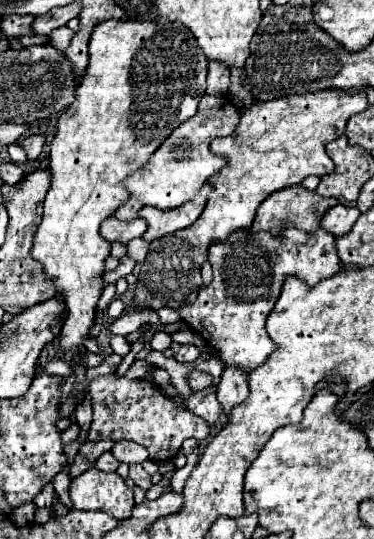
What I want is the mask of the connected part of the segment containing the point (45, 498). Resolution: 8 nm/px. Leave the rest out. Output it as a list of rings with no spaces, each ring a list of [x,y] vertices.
[[[48,484],[48,486],[44,486],[44,490],[34,498],[34,504],[36,504],[38,508],[40,508],[40,506],[50,508],[50,506],[52,506],[52,498],[54,498],[54,486]]]

